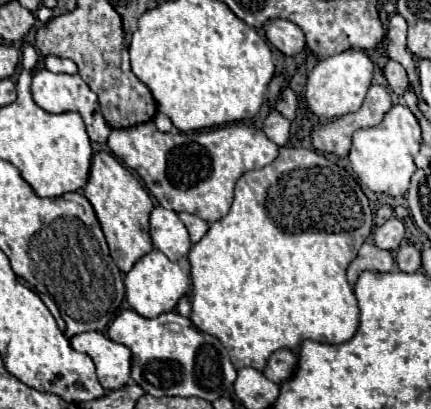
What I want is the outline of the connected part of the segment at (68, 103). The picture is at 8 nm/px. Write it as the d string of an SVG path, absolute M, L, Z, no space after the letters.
M40 69L34 75L32 81L32 95L38 107L42 107L48 113L68 113L68 111L76 111L82 115L84 123L86 123L86 131L90 141L94 143L106 143L108 135L112 133L112 127L104 121L100 107L98 107L98 99L96 95L90 91L90 87L80 79L80 75L60 75L60 73L52 73L48 69Z

